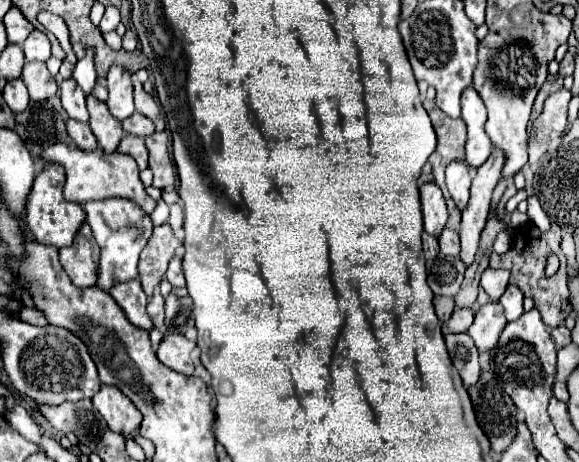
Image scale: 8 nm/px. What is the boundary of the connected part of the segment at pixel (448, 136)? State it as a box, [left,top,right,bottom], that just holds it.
[425,102,467,200]

